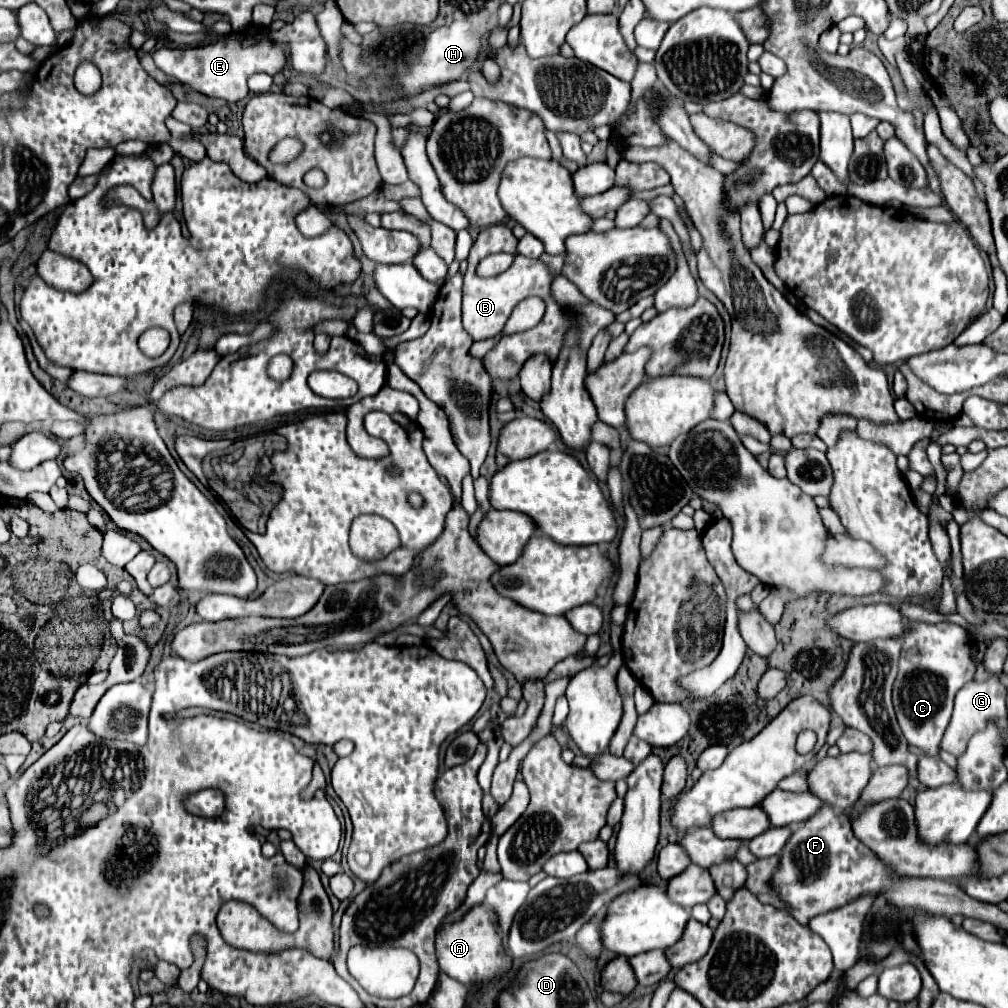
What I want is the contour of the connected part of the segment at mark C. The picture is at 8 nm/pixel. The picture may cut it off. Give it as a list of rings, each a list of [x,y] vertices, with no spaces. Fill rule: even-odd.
[[[912,623],[902,641],[892,703],[906,741],[926,757],[940,753],[940,739],[952,717],[954,695],[976,673],[976,665],[970,659],[970,645],[972,637],[956,623]]]

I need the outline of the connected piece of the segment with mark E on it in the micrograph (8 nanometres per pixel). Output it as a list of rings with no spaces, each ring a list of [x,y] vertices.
[[[224,39],[216,41],[206,47],[196,47],[196,49],[158,49],[152,51],[152,59],[158,69],[164,73],[178,77],[184,85],[192,87],[194,91],[212,97],[212,99],[224,99],[228,103],[236,103],[248,95],[248,77],[254,73],[268,73],[276,75],[284,63],[284,51],[278,49],[272,41],[264,39],[254,47],[242,47],[240,41],[236,39]]]

